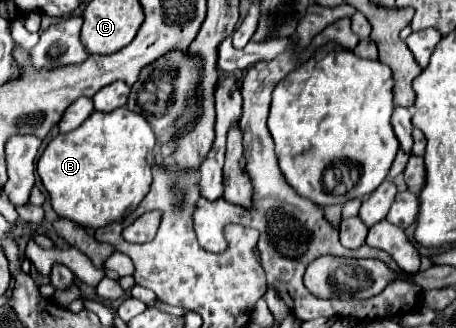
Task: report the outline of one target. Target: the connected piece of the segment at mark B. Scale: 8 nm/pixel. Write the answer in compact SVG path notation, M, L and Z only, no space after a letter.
M79 98L67 108L59 122L65 134L47 144L37 162L37 172L59 216L99 228L123 220L149 192L155 134L141 114L129 112L125 106L113 112L91 112L91 98Z

